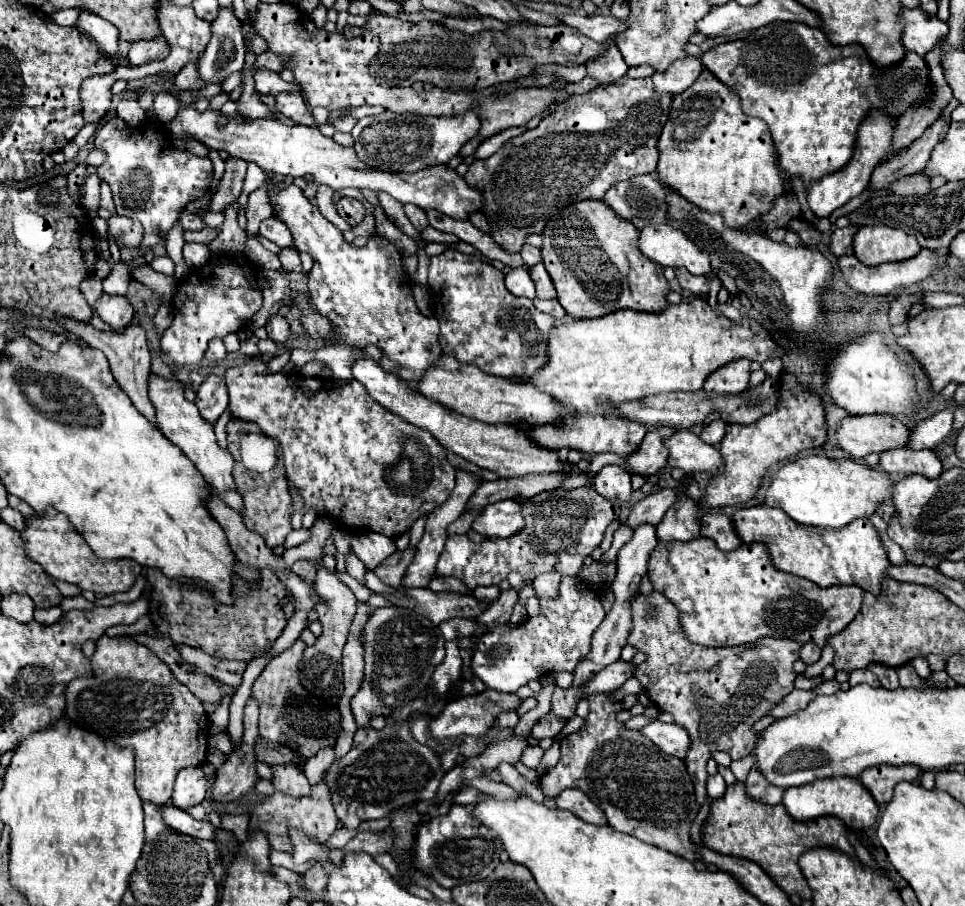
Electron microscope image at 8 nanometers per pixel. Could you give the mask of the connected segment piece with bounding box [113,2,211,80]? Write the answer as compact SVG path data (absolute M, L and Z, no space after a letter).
M163 4L161 12L159 12L159 24L161 24L161 32L167 42L171 44L171 54L161 60L161 62L151 62L151 66L119 66L113 76L117 80L141 80L149 74L159 74L159 72L169 72L169 74L177 74L185 64L189 62L199 62L199 58L203 56L209 38L211 38L211 24L197 18L197 14L193 12L191 6L175 6L175 4Z

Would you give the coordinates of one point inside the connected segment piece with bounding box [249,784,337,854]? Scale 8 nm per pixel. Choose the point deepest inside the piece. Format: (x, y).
(277, 813)

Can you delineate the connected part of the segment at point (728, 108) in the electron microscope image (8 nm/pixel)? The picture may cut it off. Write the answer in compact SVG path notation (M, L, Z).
M703 70L695 84L673 98L669 120L659 138L659 180L693 202L697 208L723 216L725 226L745 228L757 216L767 214L783 190L783 172L777 166L771 132L763 120L743 114L737 94L721 84L709 70Z

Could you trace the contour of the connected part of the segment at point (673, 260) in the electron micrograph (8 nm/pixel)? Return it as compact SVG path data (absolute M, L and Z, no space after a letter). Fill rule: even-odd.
M651 224L651 226L643 228L641 238L639 238L639 248L649 260L653 260L661 266L677 266L677 268L683 266L695 276L707 276L711 272L709 256L705 252L701 252L681 230L675 230L671 224Z

